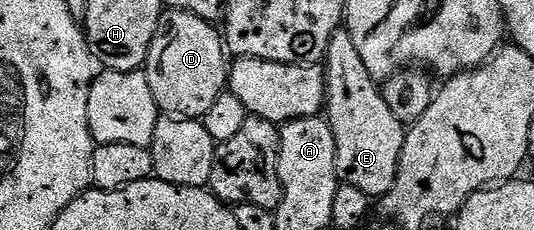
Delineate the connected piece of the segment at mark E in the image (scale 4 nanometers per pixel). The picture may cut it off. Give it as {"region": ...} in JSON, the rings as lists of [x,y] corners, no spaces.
{"region":[[[347,29],[337,30],[328,46],[324,67],[326,87],[326,121],[336,141],[335,177],[343,184],[351,184],[373,200],[383,199],[394,188],[402,144],[406,133],[405,123],[390,112],[377,79],[370,76],[358,48],[350,40]]]}

